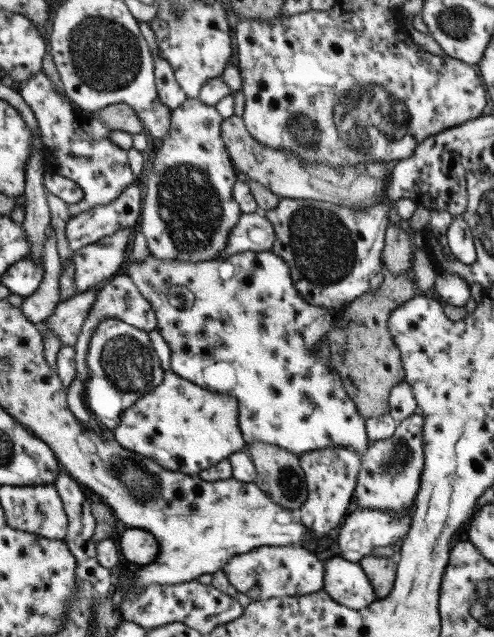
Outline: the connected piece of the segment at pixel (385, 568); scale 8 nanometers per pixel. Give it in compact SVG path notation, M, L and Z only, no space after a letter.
M395 553L392 557L369 555L359 559L358 564L370 581L376 599L383 599L392 590L399 558Z

